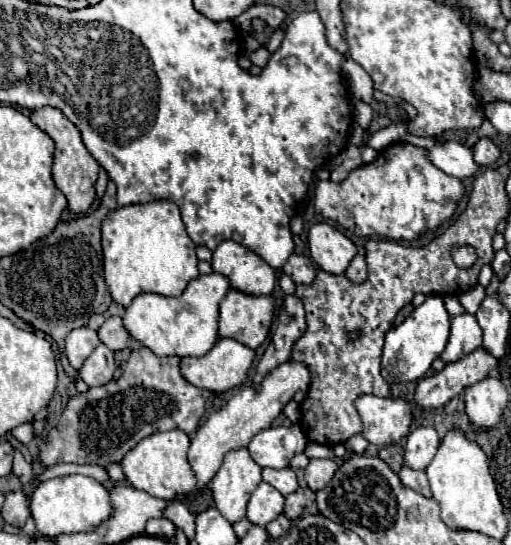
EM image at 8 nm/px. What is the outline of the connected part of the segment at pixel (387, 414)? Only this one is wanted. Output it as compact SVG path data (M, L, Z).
M359 396L355 408L363 420L363 436L375 446L399 442L409 432L411 404L405 398Z

